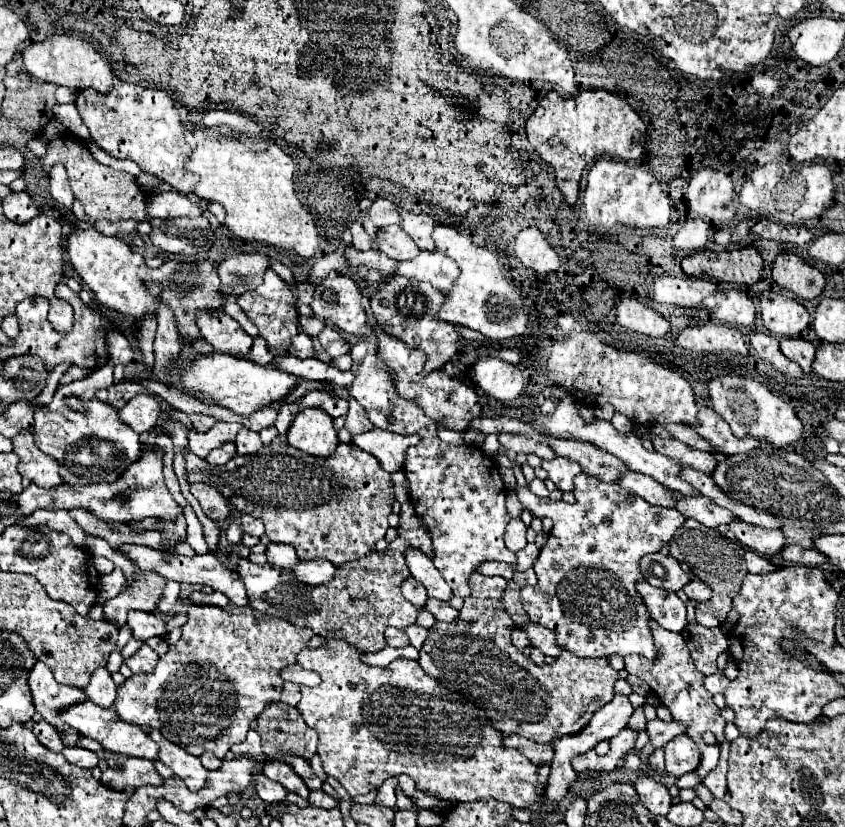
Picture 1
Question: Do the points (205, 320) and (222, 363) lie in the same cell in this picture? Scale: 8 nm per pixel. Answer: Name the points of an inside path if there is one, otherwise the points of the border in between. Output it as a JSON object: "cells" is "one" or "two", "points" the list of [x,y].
{"cells":"two","points":[[215,352],[230,354],[231,356],[236,356],[239,358],[247,357]]}

